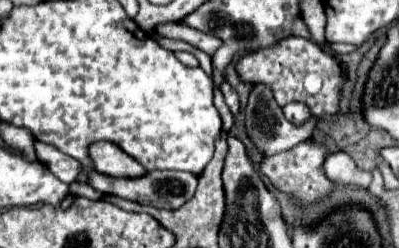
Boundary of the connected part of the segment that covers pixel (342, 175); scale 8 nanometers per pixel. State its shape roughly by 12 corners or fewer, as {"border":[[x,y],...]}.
{"border":[[332,153],[322,171],[338,185],[368,187],[370,171],[360,171],[346,153]]}

